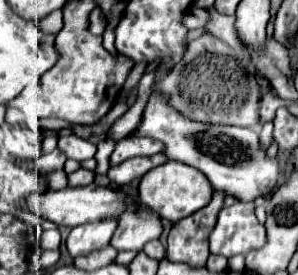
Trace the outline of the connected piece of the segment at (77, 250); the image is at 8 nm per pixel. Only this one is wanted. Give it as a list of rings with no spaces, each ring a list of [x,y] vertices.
[[[105,218],[105,222],[87,222],[85,226],[75,226],[67,236],[67,248],[71,256],[75,258],[105,248],[111,242],[115,228],[117,228],[117,220],[113,218],[111,220]]]

